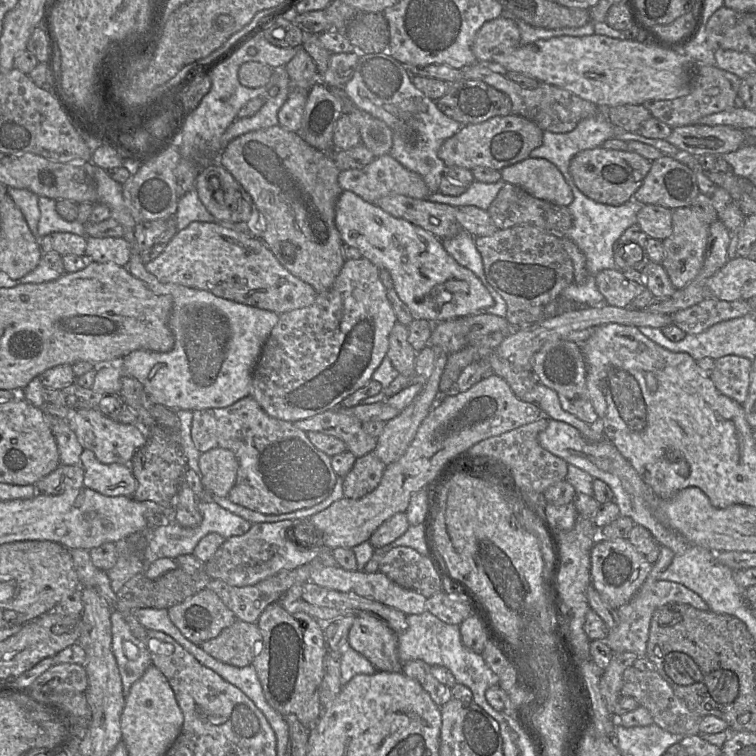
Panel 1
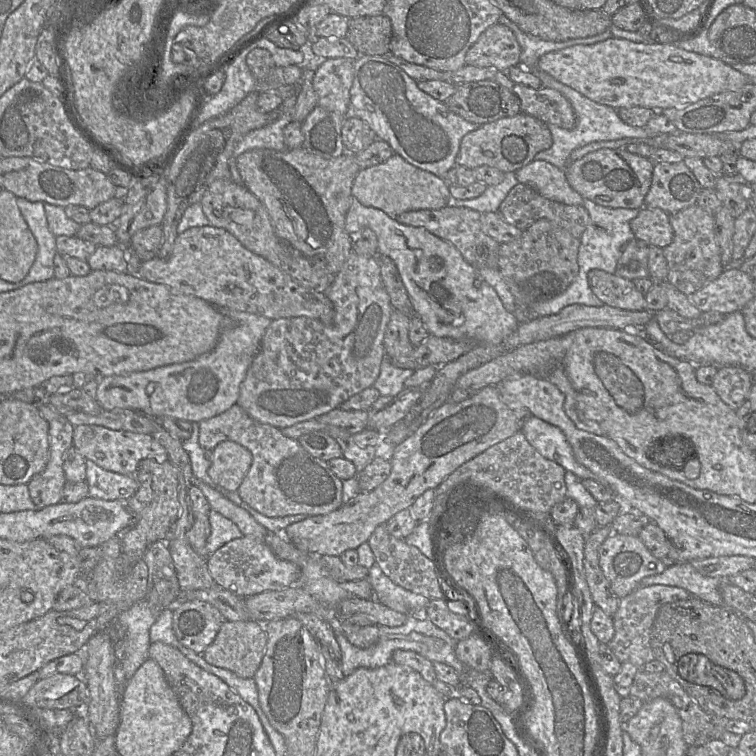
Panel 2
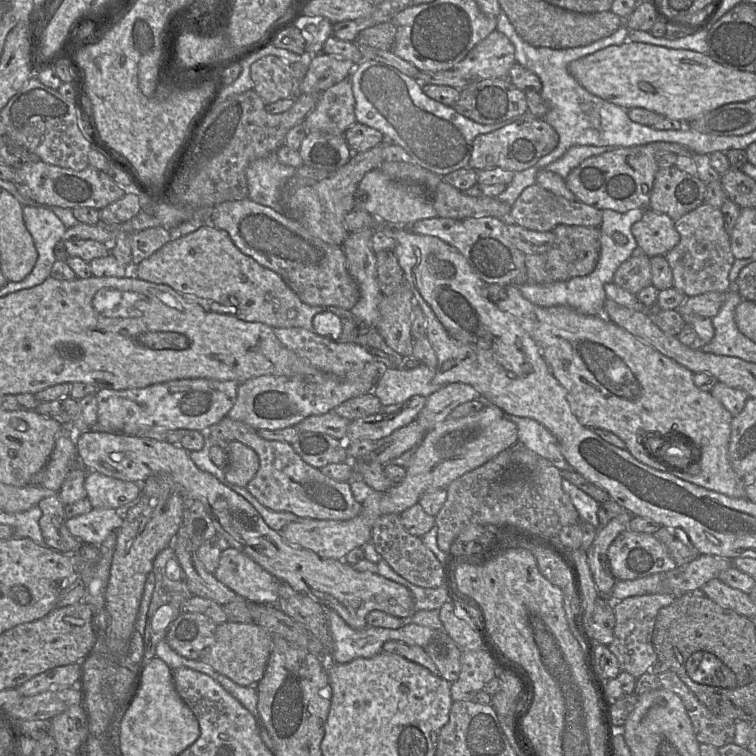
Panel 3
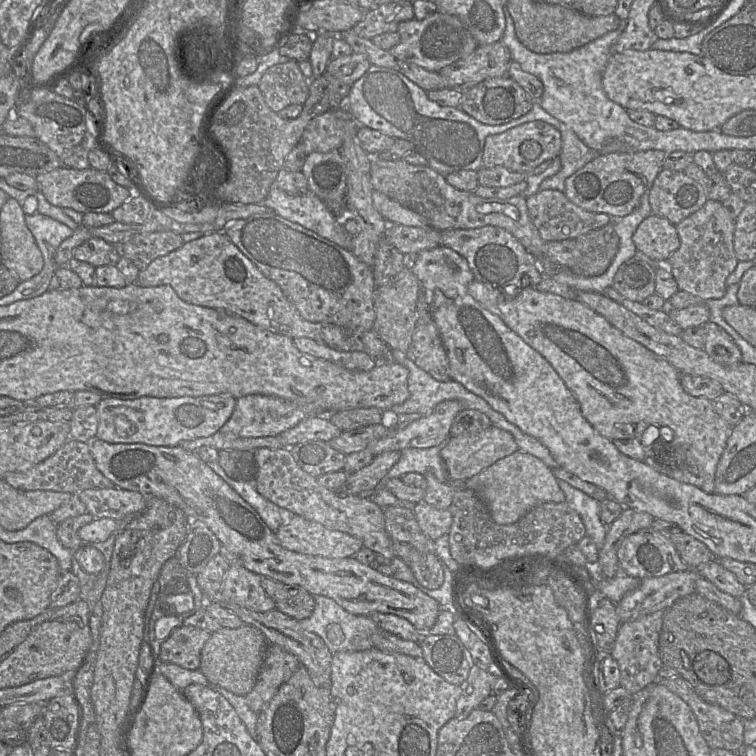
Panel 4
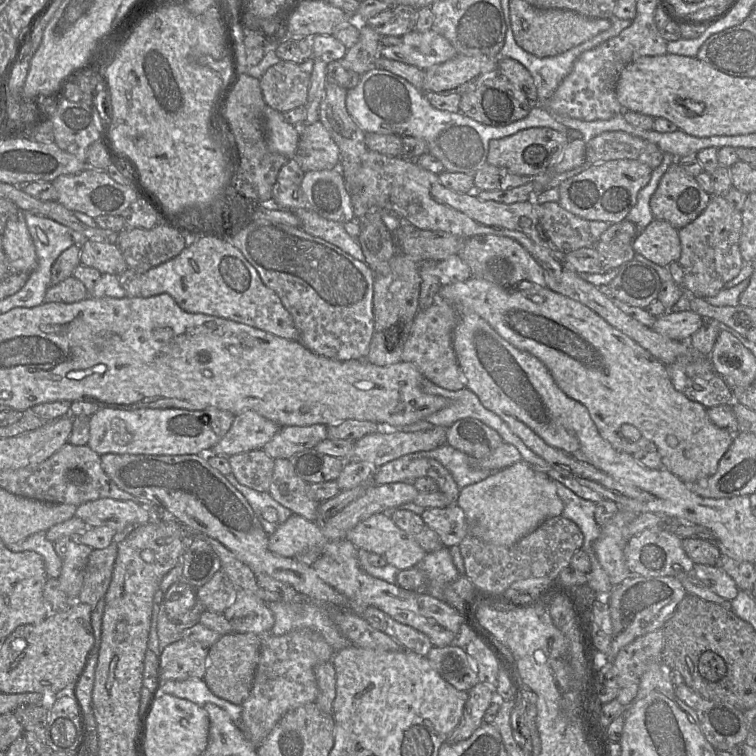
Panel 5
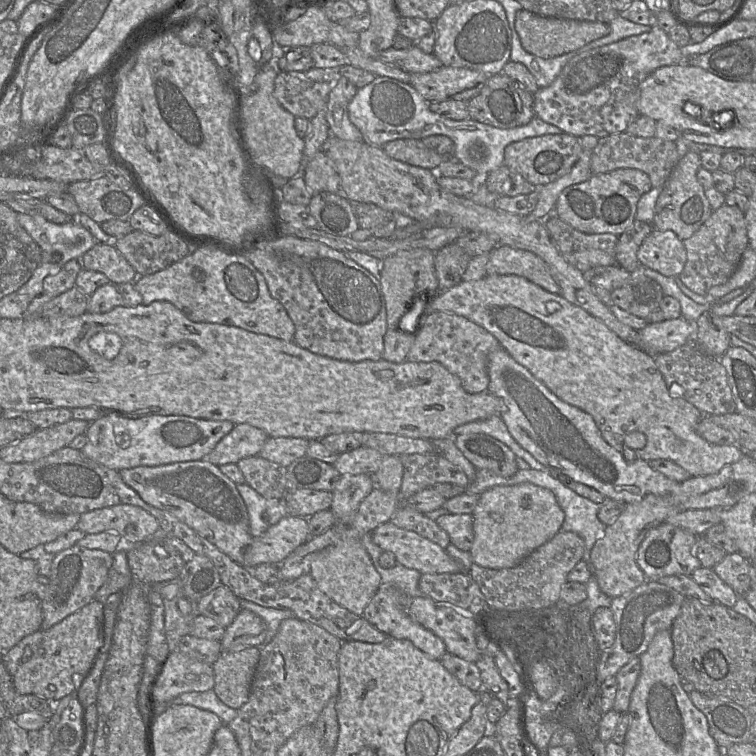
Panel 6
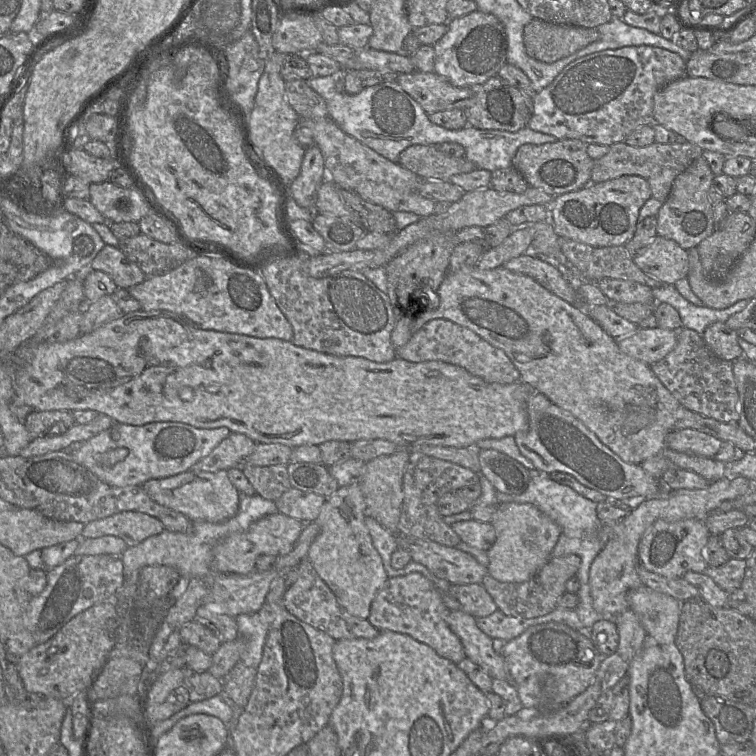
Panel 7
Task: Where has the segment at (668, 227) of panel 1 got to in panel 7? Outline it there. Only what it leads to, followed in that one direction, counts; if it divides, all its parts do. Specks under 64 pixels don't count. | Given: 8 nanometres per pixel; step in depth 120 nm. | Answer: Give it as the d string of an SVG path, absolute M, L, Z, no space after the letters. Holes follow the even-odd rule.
M659 235L641 248L633 261L644 273L665 284L674 285L687 277L689 271L687 250Z

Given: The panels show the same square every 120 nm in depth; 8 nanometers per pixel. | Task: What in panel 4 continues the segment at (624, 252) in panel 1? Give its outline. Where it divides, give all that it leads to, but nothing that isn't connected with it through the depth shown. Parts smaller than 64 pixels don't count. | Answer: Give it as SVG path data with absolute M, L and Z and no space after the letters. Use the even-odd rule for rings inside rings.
M633 256L620 265L612 287L623 298L642 303L655 293L655 268Z

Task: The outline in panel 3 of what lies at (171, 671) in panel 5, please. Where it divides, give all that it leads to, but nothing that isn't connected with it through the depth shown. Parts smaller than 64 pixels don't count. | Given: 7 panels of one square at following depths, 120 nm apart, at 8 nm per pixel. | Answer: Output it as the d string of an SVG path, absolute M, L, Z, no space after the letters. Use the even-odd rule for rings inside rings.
M181 612L170 625L165 640L180 656L199 660L214 639L217 626L204 614Z

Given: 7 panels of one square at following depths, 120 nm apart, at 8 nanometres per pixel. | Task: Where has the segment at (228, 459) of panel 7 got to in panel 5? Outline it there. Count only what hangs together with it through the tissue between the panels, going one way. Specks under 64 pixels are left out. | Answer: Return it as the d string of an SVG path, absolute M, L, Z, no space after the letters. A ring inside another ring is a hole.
M246 410L235 416L232 426L224 437L207 453L207 458L212 455L230 457L236 454L262 449L271 438L281 429L276 423L266 419L253 410Z

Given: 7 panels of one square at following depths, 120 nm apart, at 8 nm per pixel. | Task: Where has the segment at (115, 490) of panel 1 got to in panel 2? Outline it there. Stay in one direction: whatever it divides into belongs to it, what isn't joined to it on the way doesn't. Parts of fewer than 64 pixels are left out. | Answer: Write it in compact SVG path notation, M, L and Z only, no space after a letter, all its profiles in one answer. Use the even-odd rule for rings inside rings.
M86 459L86 482L89 496L107 501L127 502L137 491L134 475L123 475L105 470Z

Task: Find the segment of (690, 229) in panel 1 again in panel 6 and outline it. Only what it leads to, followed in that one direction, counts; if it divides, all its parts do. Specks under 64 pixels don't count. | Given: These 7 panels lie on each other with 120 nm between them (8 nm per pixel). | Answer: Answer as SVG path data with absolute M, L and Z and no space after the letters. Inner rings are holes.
M726 203L713 210L709 218L688 239L683 240L687 259L678 278L693 292L705 296L714 286L727 282L736 271L749 240L744 213Z

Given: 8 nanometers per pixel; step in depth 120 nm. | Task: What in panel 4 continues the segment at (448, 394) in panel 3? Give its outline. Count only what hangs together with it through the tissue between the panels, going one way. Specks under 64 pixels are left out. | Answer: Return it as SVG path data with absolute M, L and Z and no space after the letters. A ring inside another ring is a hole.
M456 400L441 402L429 415L421 417L392 436L371 443L366 449L377 456L409 448L442 446L450 438L451 425L462 410L462 404Z

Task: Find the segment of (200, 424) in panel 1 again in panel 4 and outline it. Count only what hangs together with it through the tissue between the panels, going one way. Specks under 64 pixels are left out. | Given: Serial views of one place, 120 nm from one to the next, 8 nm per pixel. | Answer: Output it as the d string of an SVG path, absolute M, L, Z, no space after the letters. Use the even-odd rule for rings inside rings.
M258 448L253 453L258 466L254 485L264 498L295 515L352 535L360 539L363 546L382 554L388 560L395 557L391 539L385 530L384 509L369 498L358 495L338 496L335 491L319 484L316 477L305 472L288 448Z

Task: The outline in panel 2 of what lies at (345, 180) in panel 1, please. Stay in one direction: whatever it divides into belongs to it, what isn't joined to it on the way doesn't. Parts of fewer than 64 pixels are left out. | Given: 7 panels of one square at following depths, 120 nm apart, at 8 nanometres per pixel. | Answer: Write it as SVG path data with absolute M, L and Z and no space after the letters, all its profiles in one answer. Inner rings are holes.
M394 154L388 160L368 168L362 168L353 182L351 193L362 205L385 212L393 217L416 210L436 210L448 206L452 196L444 178L422 170Z

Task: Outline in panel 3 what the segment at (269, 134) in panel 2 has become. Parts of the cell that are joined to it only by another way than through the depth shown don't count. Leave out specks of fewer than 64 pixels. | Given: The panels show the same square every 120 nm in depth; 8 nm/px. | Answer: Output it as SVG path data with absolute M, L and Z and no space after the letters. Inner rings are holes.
M275 152L254 160L246 169L248 198L283 212L281 190L295 171L295 168L280 163Z

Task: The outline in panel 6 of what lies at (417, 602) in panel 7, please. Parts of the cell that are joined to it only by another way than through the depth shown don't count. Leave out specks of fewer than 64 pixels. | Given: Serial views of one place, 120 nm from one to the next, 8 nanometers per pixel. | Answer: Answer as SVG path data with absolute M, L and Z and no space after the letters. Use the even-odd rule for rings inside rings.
M381 584L364 609L362 617L376 629L383 632L387 637L409 640L414 646L431 658L440 660L440 658L447 652L445 643L432 631L426 629L409 616L407 608L408 599L411 598L414 597L407 597L395 586Z

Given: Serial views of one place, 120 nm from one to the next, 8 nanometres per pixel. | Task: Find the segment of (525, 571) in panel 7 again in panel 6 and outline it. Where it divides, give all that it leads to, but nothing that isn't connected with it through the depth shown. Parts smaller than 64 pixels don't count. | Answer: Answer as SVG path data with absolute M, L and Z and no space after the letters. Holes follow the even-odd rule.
M522 483L494 486L479 495L472 513L473 562L490 569L512 568L552 539L564 523L565 513L549 489Z

